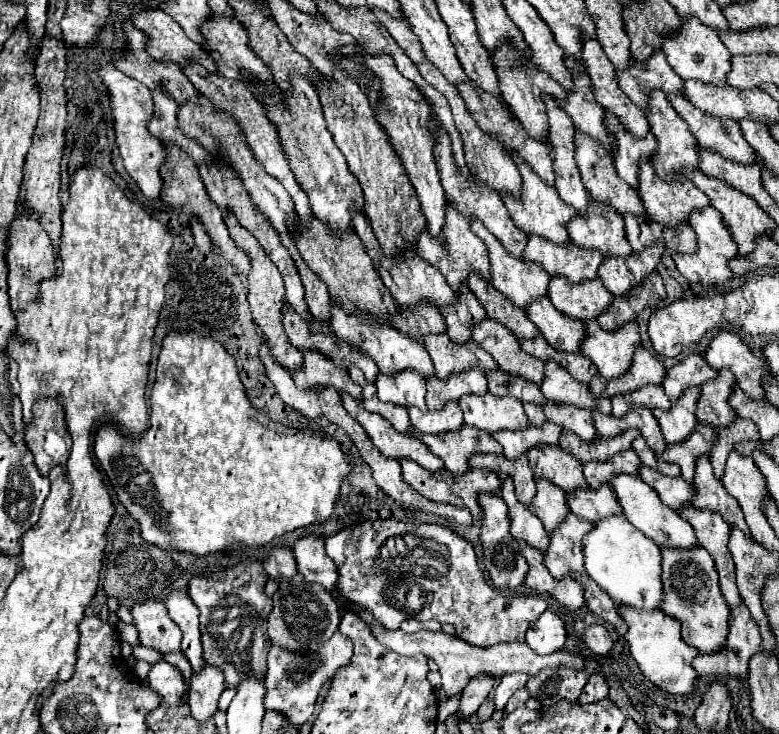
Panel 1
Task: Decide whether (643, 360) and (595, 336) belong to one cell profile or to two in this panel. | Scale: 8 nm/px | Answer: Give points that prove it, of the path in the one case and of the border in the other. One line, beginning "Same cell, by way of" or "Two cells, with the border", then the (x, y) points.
Two cells, with the border (598, 373), (601, 373), (606, 379), (617, 379), (625, 375), (625, 372), (628, 372), (631, 367), (636, 347), (641, 345)

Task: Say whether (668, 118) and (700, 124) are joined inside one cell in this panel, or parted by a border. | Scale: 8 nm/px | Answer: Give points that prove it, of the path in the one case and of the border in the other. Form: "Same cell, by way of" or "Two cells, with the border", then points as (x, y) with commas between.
Two cells, with the border (666, 95), (675, 112), (689, 125), (690, 131), (697, 139), (699, 148)

